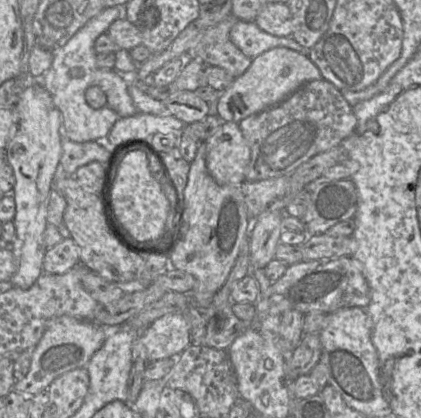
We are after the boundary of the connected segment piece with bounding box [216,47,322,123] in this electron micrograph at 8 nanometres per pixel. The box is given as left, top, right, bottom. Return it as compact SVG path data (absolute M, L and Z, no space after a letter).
M286 47L272 48L254 58L250 67L235 78L230 87L218 94L218 116L224 122L239 123L252 114L281 103L304 83L319 79L322 79L321 73L307 55Z

